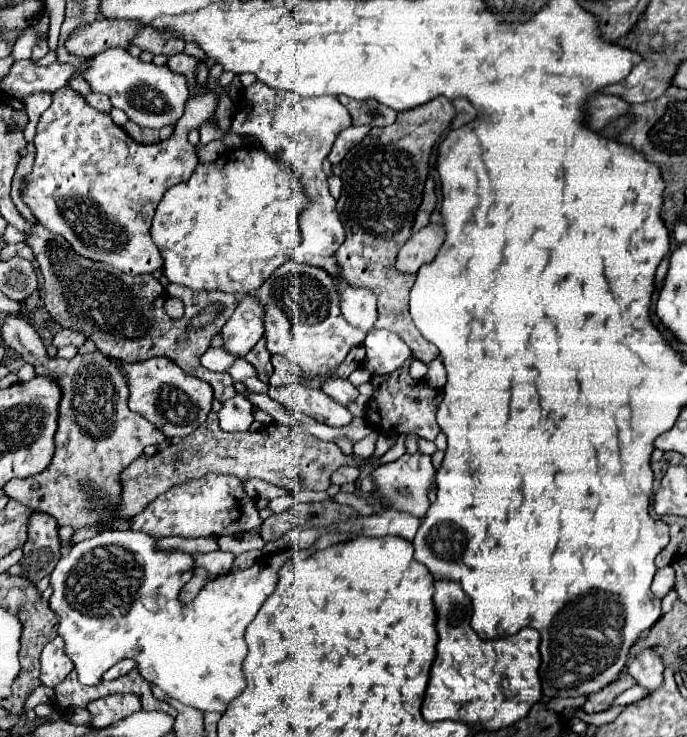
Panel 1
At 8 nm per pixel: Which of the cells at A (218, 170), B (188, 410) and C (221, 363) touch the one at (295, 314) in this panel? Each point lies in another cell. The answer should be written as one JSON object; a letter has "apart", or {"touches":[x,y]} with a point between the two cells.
{"A":{"touches":[271,274]},"B":"apart","C":"apart"}

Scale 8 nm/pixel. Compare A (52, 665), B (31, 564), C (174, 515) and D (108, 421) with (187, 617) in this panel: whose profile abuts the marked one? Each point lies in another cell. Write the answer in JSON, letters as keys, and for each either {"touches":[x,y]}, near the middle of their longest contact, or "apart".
{"A":{"touches":[65,652]},"B":{"touches":[55,566]},"C":{"touches":[144,532]},"D":{"touches":[116,529]}}

